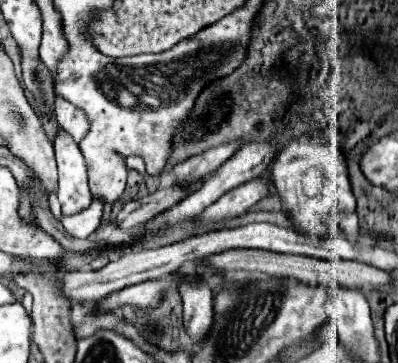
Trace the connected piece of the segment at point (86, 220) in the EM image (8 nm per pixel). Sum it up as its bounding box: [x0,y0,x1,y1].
[62,199,102,239]

